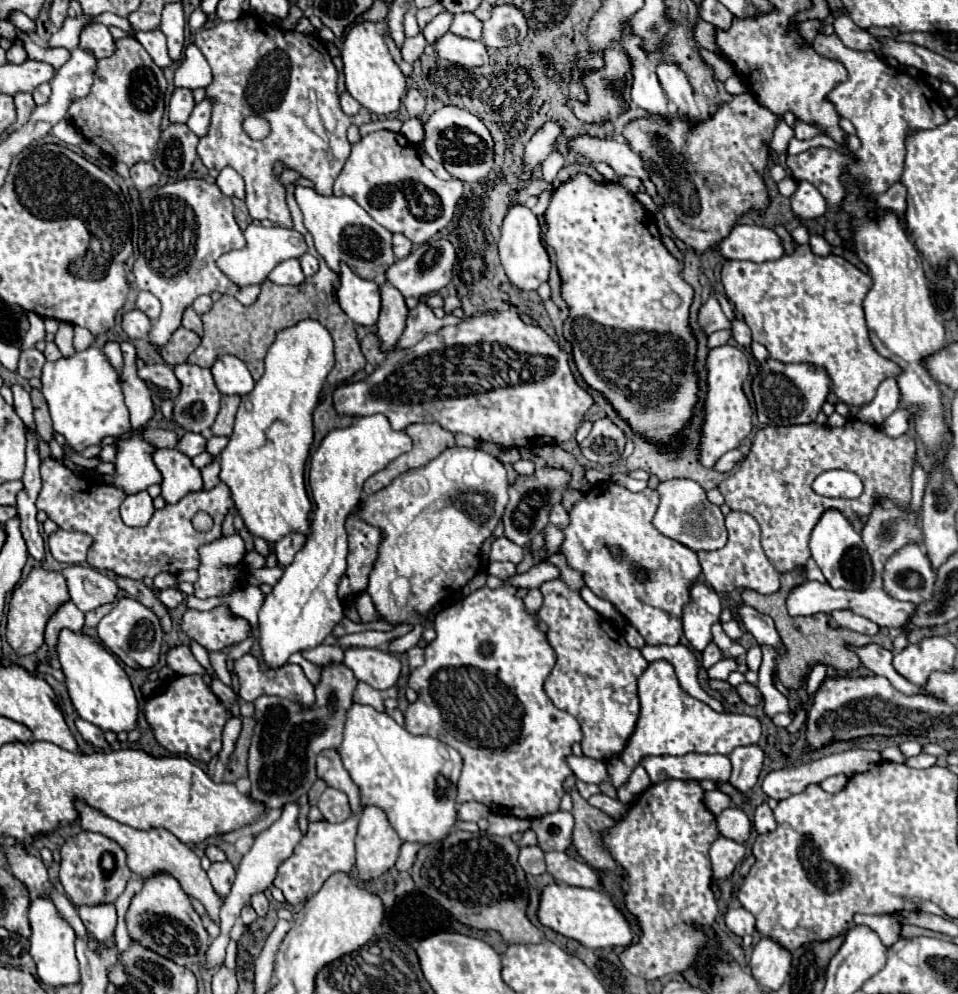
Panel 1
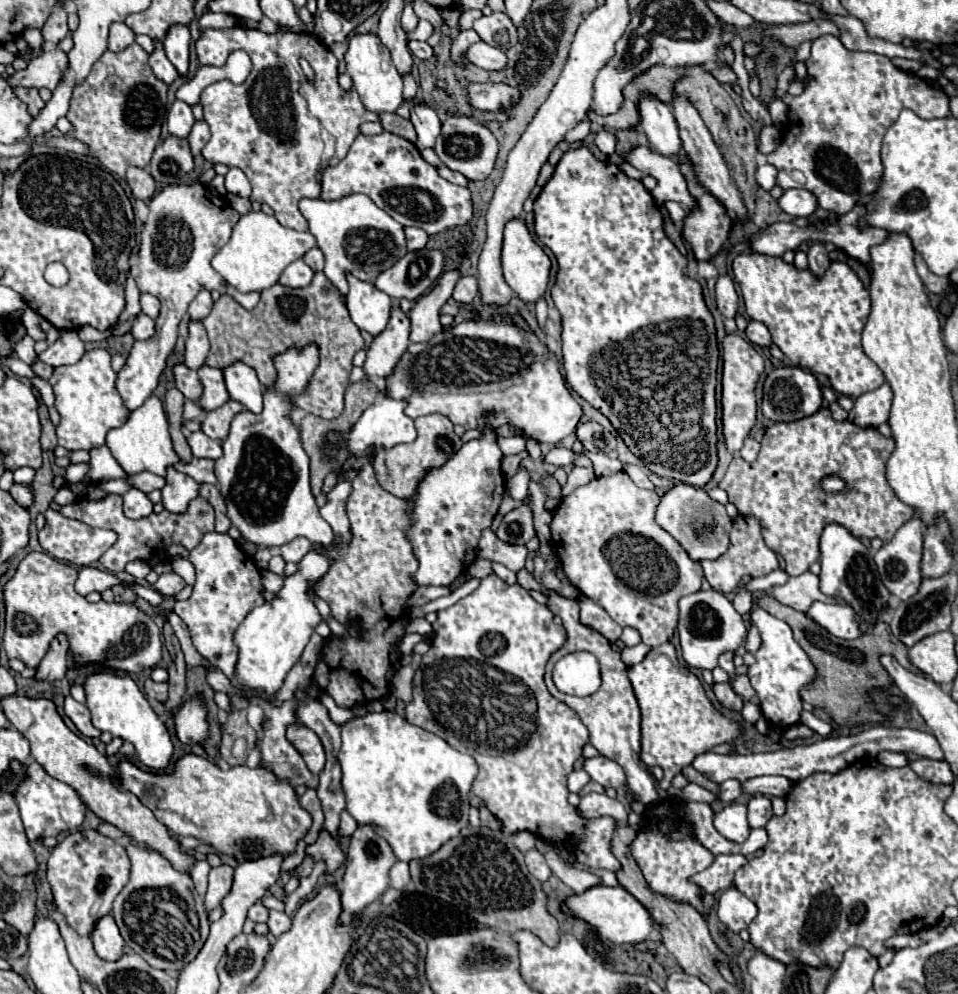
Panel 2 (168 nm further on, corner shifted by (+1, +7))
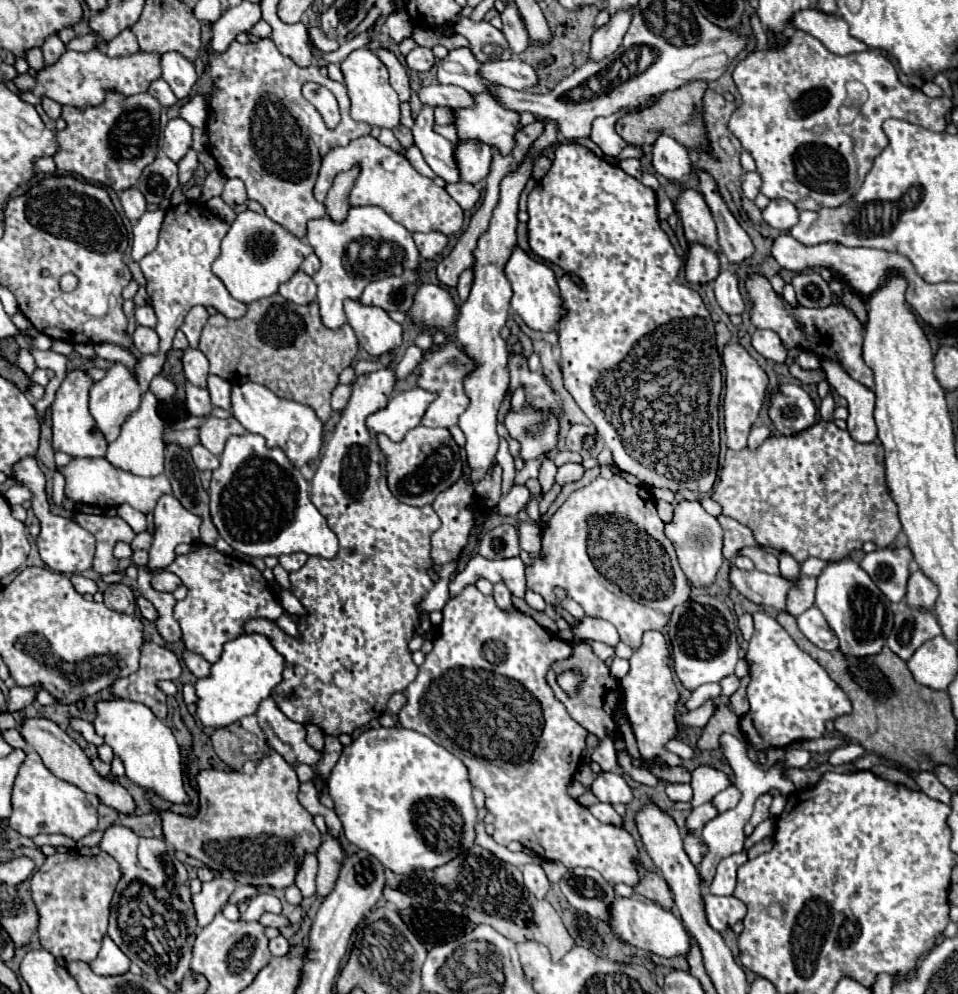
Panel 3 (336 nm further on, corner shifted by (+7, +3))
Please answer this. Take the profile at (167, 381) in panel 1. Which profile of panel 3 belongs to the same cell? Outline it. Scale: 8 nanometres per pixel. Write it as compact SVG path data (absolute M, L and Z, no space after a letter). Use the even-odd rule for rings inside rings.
M186 383L186 405L194 417L208 417L214 409L210 401L210 393L206 389L194 387L192 383Z

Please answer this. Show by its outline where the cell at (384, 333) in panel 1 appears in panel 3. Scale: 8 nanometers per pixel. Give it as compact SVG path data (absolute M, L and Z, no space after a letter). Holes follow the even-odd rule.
M388 367L358 377L352 385L348 407L342 411L342 419L326 439L324 455L312 479L310 499L326 517L328 527L338 535L340 551L334 559L308 557L302 569L290 573L292 593L306 609L306 615L298 617L300 637L290 637L268 619L252 619L244 625L244 633L264 633L286 661L284 679L272 691L278 709L288 719L302 725L314 723L322 733L332 737L342 733L352 735L354 729L378 719L386 711L388 699L394 693L404 691L416 679L418 667L412 661L408 641L416 635L416 627L420 625L418 603L434 585L430 577L430 537L440 527L440 519L432 505L420 509L410 507L390 493L386 485L386 459L382 463L376 433L366 427L366 417L388 405L394 383L394 373Z

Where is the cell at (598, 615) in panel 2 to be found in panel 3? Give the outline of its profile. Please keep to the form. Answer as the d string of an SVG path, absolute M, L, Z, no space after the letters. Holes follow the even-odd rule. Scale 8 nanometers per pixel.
M586 617L580 623L572 625L572 631L560 631L560 637L566 641L574 641L574 639L594 639L594 641L602 641L606 645L616 647L618 645L618 633L616 627L604 619L592 619Z

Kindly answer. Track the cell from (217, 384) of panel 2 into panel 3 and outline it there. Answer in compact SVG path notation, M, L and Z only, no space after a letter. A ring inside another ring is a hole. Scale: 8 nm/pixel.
M210 375L208 377L208 391L210 391L210 397L212 397L212 403L216 407L222 407L222 409L230 409L232 407L232 401L230 401L230 389L232 385L216 375Z

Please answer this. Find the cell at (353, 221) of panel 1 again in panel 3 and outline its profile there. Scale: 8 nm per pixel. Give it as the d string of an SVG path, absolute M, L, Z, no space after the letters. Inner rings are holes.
M352 207L342 225L336 225L330 217L314 219L308 223L306 239L322 261L322 267L314 275L314 283L318 285L320 317L328 329L340 329L346 325L342 303L346 299L358 301L368 283L390 275L398 277L406 269L418 269L420 265L420 253L412 233L380 207ZM398 251L404 251L402 263L396 261Z

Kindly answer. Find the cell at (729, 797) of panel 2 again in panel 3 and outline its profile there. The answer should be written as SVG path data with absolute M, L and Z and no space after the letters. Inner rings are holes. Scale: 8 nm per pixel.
M708 801L708 803L704 803L704 805L700 805L700 807L694 807L692 809L692 813L686 817L686 831L688 833L694 833L694 835L698 835L700 831L702 831L702 827L710 821L710 819L714 819L718 815L718 811L716 811L716 807Z

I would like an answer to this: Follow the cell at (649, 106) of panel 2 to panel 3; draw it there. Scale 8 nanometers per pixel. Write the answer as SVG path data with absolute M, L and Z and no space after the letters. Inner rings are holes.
M658 137L652 145L652 165L656 173L672 183L682 183L692 173L688 149L672 137Z

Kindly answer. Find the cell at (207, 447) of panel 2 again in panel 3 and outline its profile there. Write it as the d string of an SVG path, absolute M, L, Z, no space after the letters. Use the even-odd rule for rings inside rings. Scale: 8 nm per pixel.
M194 445L192 449L190 449L190 453L192 453L192 457L194 457L194 463L196 463L196 467L200 469L200 471L214 471L218 465L220 465L220 461L218 461L218 457L216 455L212 455L206 447L202 447L202 445Z

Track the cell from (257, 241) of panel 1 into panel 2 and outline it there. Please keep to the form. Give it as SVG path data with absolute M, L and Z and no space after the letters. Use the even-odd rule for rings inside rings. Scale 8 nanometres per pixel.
M250 211L246 215L240 217L240 221L236 223L234 227L234 233L230 237L230 241L212 257L212 267L230 283L234 285L238 291L242 293L248 293L248 291L262 291L270 285L274 285L282 273L282 269L300 259L308 249L312 249L316 245L316 239L310 231L294 231L294 229L288 229L288 227L282 227L274 217L262 213L262 211Z

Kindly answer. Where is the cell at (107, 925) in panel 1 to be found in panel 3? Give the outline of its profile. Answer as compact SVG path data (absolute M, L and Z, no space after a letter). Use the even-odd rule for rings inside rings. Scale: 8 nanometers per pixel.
M106 935L102 941L102 949L98 953L98 957L90 963L90 969L96 975L102 977L112 977L112 975L120 975L120 973L128 973L130 969L130 959L116 947L116 943Z

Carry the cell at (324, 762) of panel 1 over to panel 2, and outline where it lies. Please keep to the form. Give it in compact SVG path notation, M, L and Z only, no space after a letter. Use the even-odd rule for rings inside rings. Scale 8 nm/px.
M292 725L292 727L288 727L288 739L290 739L290 741L294 743L294 747L302 753L302 757L304 757L308 769L310 769L314 775L320 775L322 769L324 769L326 755L324 755L324 747L322 747L318 735L316 735L312 729L304 727L304 725L300 725L300 727Z

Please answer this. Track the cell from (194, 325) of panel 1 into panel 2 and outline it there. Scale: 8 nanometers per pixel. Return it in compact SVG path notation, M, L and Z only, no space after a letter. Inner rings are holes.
M190 319L188 323L190 327L190 335L188 335L188 341L186 341L186 353L184 353L184 363L190 367L190 369L198 369L204 365L204 359L208 355L208 337L206 337L206 329L200 321L194 321Z

